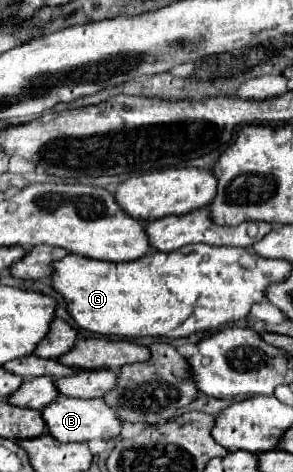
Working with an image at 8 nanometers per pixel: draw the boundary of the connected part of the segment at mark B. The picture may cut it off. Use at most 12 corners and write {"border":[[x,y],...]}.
{"border":[[65,398],[41,410],[59,442],[113,440],[117,414],[103,398]]}

